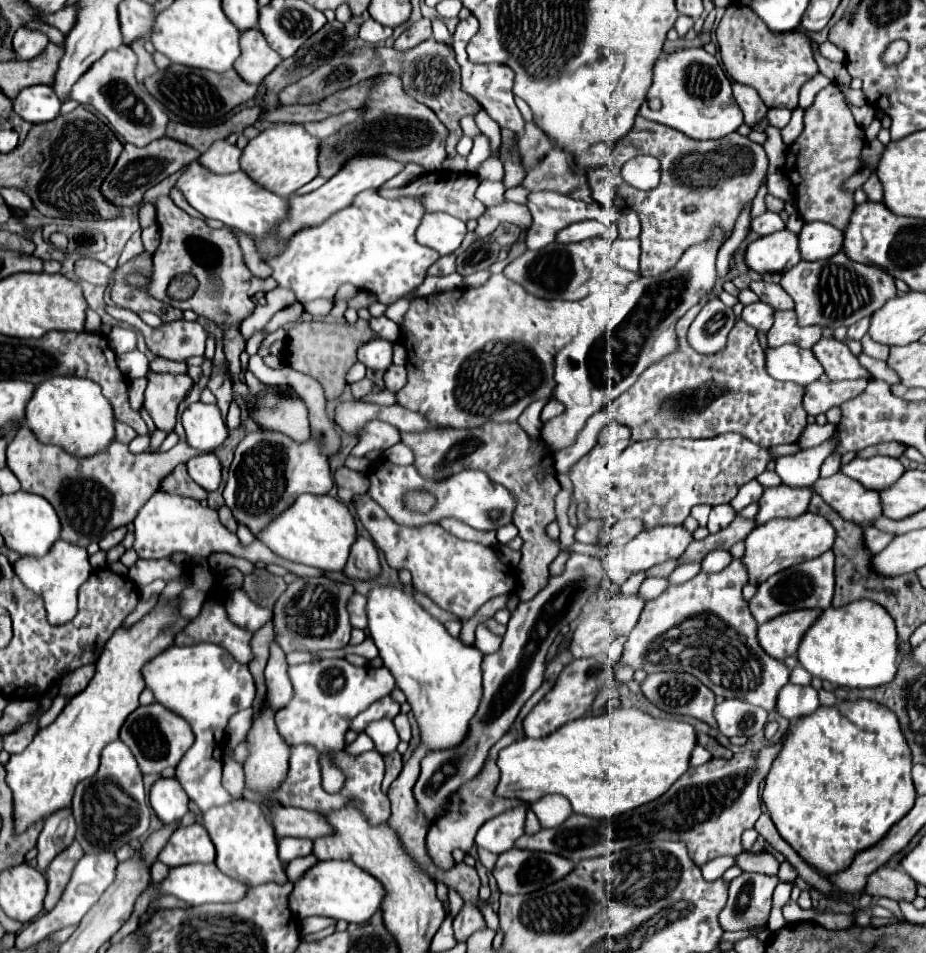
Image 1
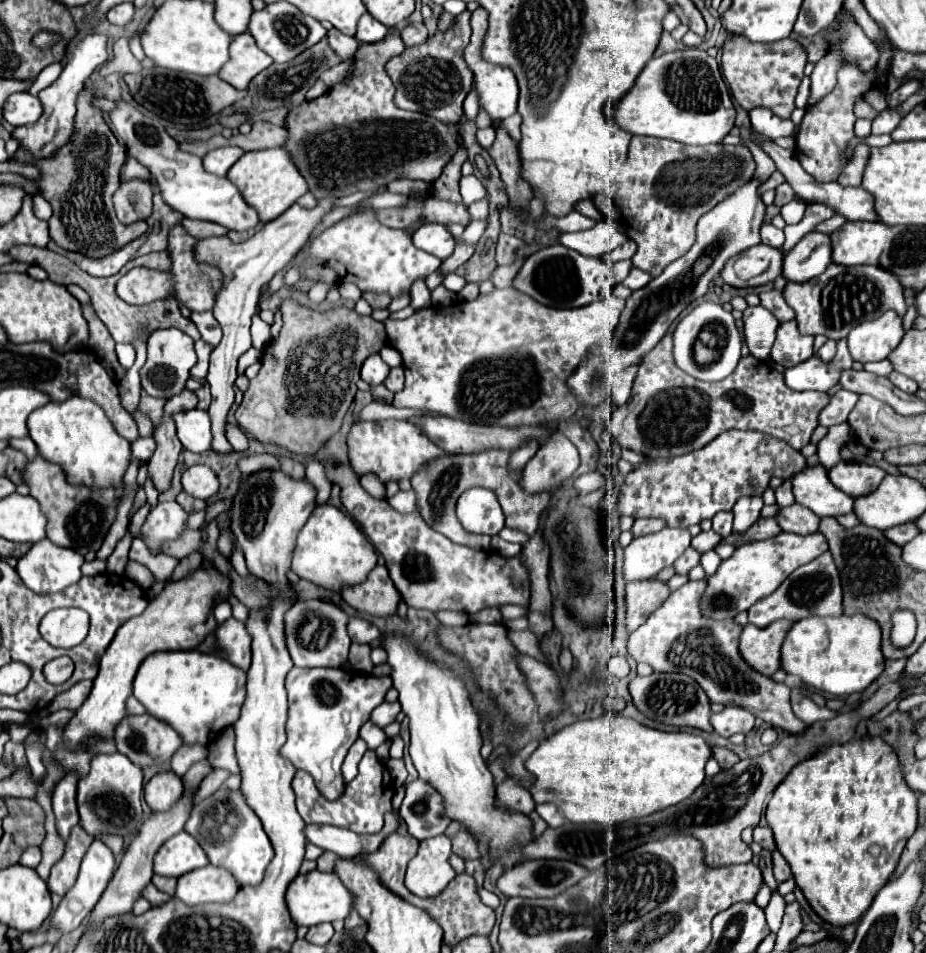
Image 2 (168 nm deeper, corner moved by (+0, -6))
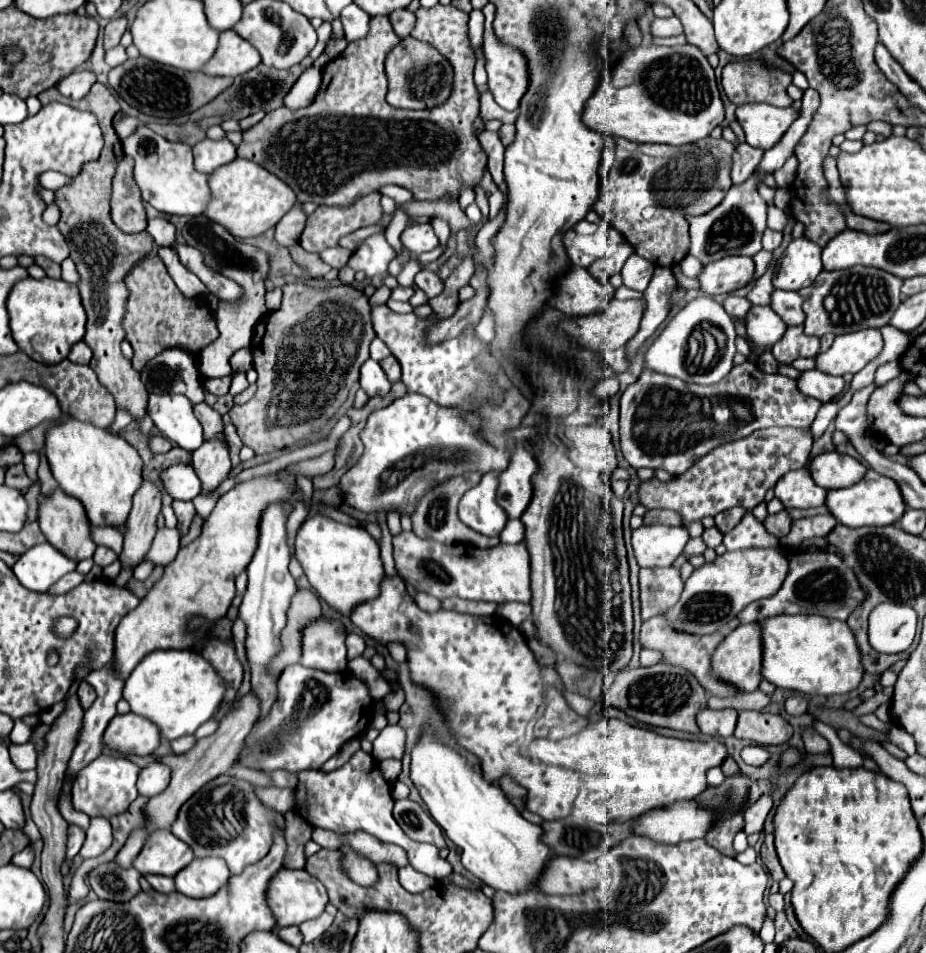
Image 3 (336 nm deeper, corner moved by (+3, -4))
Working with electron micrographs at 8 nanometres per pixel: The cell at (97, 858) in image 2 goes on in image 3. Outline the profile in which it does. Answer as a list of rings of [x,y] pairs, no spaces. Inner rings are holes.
[[[92,818],[90,822],[90,828],[86,832],[86,842],[80,850],[80,856],[84,860],[88,858],[96,858],[100,854],[104,854],[110,846],[112,846],[112,828],[110,828],[110,822],[104,820],[104,818]]]

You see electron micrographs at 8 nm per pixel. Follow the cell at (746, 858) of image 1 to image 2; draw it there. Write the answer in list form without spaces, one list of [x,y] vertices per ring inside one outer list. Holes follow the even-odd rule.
[[[773,892],[771,896],[771,902],[769,906],[765,908],[765,916],[767,916],[767,924],[771,928],[773,934],[779,932],[779,926],[781,926],[781,918],[783,918],[783,908],[785,908],[785,900],[779,892]]]

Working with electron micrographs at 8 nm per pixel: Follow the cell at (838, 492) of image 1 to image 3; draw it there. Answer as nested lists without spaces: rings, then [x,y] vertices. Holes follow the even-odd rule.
[[[806,468],[784,474],[774,486],[776,498],[782,500],[786,508],[816,508],[826,504],[828,490],[820,488]]]

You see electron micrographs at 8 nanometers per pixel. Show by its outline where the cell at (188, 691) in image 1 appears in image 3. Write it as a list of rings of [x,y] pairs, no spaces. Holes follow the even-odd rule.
[[[158,650],[148,654],[130,674],[124,686],[124,698],[134,714],[156,722],[162,738],[176,740],[194,734],[204,722],[212,720],[224,702],[228,686],[214,666],[194,650]]]

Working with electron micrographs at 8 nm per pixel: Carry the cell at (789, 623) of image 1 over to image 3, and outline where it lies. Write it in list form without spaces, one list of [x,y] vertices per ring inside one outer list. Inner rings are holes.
[[[740,624],[732,630],[712,656],[712,670],[742,692],[758,690],[762,682],[760,624]]]

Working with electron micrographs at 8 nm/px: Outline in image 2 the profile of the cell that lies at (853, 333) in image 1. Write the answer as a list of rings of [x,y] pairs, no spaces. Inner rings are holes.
[[[837,341],[837,354],[831,362],[823,362],[821,358],[813,356],[799,366],[785,370],[785,382],[791,390],[817,390],[829,392],[833,386],[839,384],[841,372],[849,370],[853,364],[847,342]]]

